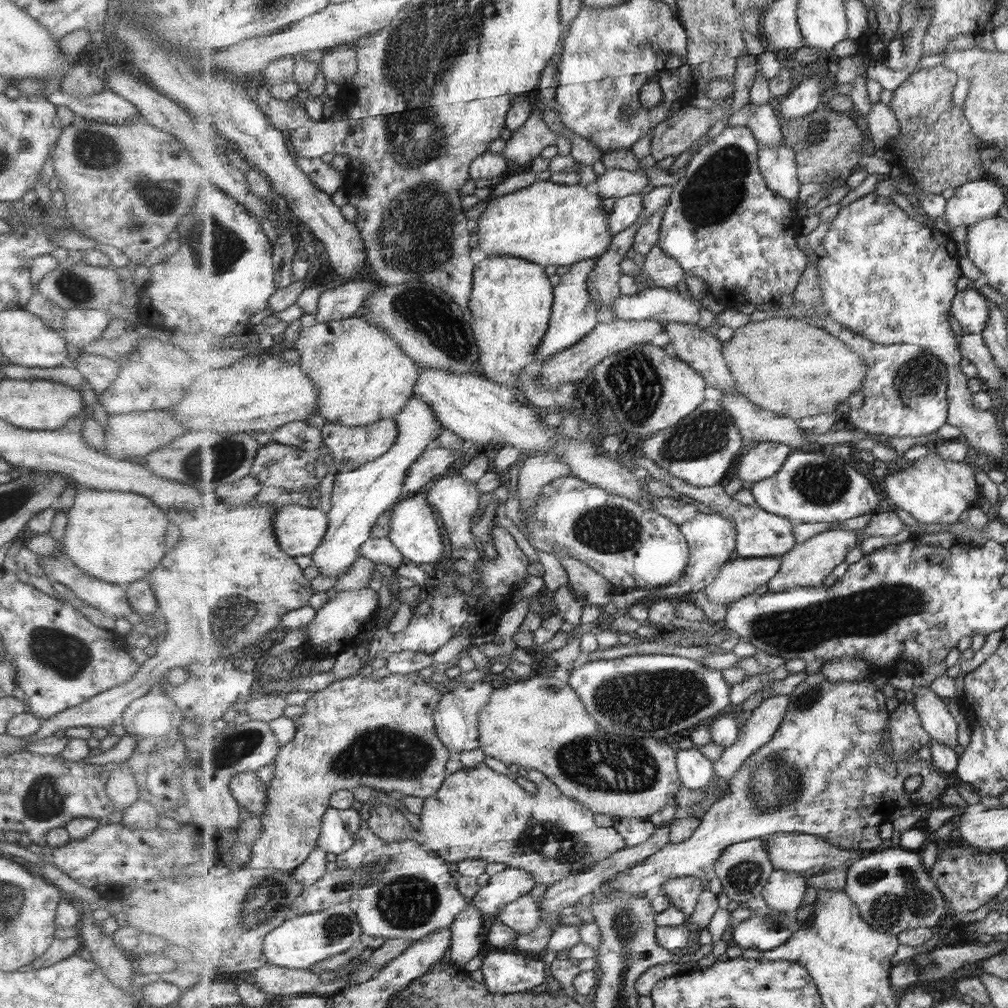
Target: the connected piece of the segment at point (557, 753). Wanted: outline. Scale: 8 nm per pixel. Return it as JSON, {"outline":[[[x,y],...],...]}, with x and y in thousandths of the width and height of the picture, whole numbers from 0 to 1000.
{"outline":[[[546,669],[544,671],[530,671],[515,677],[504,677],[502,682],[491,681],[490,688],[487,689],[486,696],[482,702],[476,706],[476,743],[480,745],[482,750],[490,750],[510,762],[521,760],[521,762],[529,762],[538,766],[540,770],[547,773],[564,792],[570,793],[572,796],[578,797],[588,806],[603,808],[608,812],[637,812],[644,813],[647,808],[658,804],[666,796],[670,796],[670,788],[672,783],[678,780],[673,765],[673,745],[672,741],[664,740],[662,736],[654,734],[654,732],[629,732],[622,730],[614,730],[614,728],[604,728],[600,724],[595,724],[595,718],[586,710],[582,699],[577,692],[570,687],[570,684],[563,678],[559,677],[555,673],[550,673]]]}

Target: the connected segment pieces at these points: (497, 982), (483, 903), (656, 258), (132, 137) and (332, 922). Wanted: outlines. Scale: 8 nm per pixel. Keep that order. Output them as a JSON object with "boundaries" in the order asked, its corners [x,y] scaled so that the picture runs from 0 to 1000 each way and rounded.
{"boundaries":[[[[485,941],[479,951],[477,965],[483,981],[489,986],[527,984],[544,973],[543,958],[537,948],[527,948],[510,941]]],[[[503,860],[503,863],[486,870],[485,877],[477,880],[467,897],[471,898],[482,916],[508,895],[523,889],[531,881],[530,869],[516,861]]],[[[653,242],[640,255],[638,269],[649,276],[650,284],[670,287],[680,278],[681,268],[670,256],[662,254]]],[[[74,114],[71,123],[61,128],[50,156],[69,224],[95,242],[119,248],[127,260],[136,262],[141,262],[149,248],[172,234],[174,223],[188,207],[195,188],[211,184],[209,169],[203,172],[177,139],[148,125],[139,116],[124,124],[106,124]]],[[[347,896],[333,897],[320,905],[295,908],[264,930],[262,945],[266,955],[279,960],[305,962],[314,954],[340,946],[357,935],[361,925]]]]}

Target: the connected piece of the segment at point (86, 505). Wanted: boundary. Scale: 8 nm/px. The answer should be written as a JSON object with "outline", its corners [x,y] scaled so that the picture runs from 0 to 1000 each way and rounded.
{"outline":[[[74,488],[70,502],[64,506],[66,520],[58,538],[63,550],[82,569],[102,577],[124,582],[145,573],[166,546],[162,542],[166,514],[150,496],[128,488]]]}

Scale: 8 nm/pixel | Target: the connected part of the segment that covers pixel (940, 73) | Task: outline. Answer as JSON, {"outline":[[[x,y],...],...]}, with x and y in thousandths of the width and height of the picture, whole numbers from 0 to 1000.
{"outline":[[[932,64],[926,67],[914,67],[906,71],[901,78],[887,90],[887,94],[882,101],[882,107],[887,111],[893,125],[892,136],[886,136],[884,142],[877,146],[879,150],[889,155],[887,169],[890,173],[902,175],[908,185],[908,191],[904,195],[906,200],[914,198],[914,192],[926,191],[934,192],[938,187],[955,185],[960,181],[978,177],[978,169],[973,161],[970,149],[975,145],[987,146],[980,143],[965,131],[963,122],[959,120],[957,105],[945,106],[945,89],[952,75],[940,65]]]}

